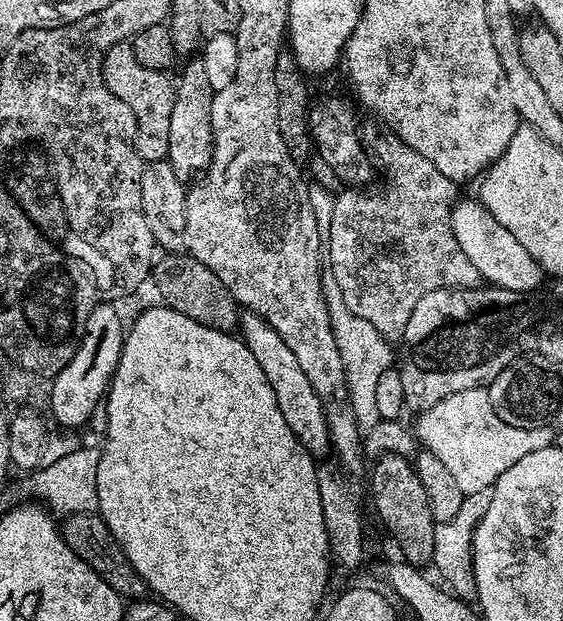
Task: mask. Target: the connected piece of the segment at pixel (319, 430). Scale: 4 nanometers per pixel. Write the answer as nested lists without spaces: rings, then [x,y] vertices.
[[[244,313],[241,318],[241,337],[249,352],[261,364],[261,372],[265,372],[265,380],[269,380],[269,388],[273,388],[273,396],[277,396],[277,408],[281,408],[281,416],[285,416],[285,424],[297,436],[299,443],[313,456],[320,456],[332,449],[331,429],[327,423],[327,407],[324,399],[313,392],[313,384],[305,372],[301,372],[301,364],[293,357],[293,351],[287,347],[285,340],[273,332],[273,328],[259,314]]]

